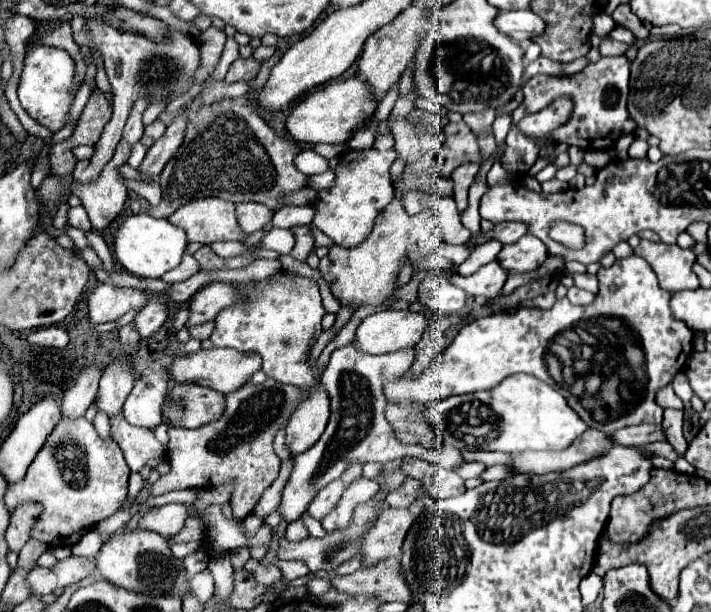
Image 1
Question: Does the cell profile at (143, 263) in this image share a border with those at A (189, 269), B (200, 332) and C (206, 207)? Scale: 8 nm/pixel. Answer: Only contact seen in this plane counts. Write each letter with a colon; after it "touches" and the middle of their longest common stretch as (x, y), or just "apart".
A: touches (173, 268)
B: apart
C: touches (179, 227)

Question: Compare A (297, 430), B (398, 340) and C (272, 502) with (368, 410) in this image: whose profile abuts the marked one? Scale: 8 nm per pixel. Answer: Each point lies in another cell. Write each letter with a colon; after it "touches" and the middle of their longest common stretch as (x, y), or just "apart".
A: touches (326, 424)
B: touches (381, 353)
C: touches (285, 483)

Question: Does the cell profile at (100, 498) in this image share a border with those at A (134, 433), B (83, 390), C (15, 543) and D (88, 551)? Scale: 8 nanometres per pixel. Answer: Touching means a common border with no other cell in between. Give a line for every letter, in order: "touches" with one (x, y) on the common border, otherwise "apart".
A: touches (122, 453)
B: touches (73, 419)
C: touches (35, 515)
D: touches (82, 536)

